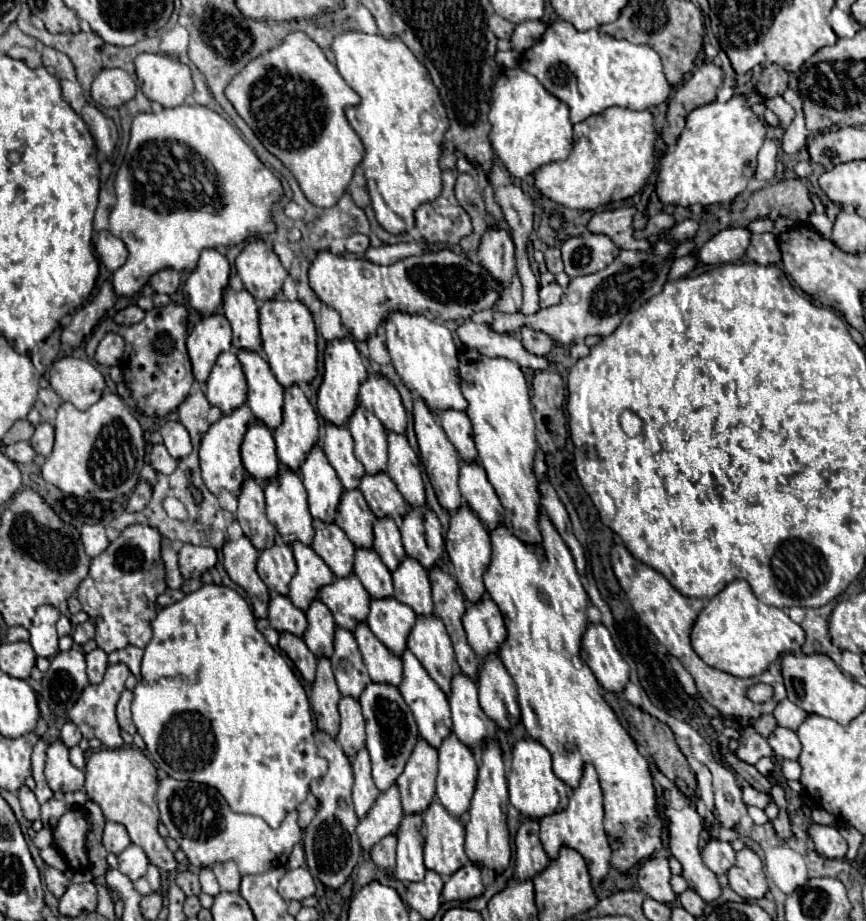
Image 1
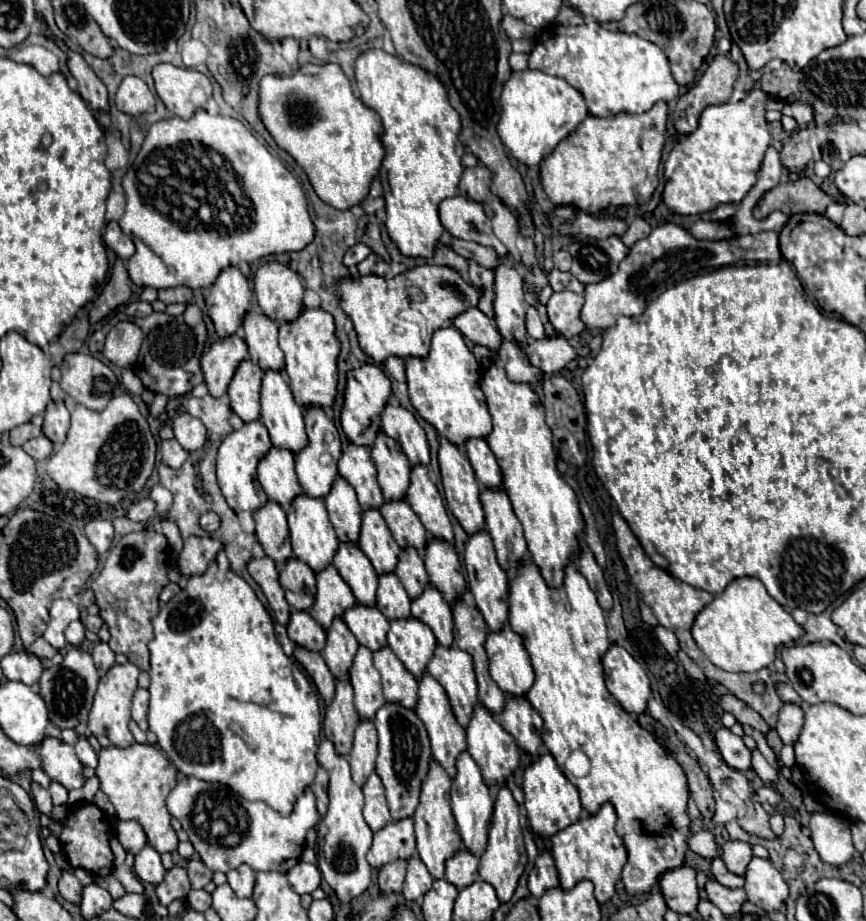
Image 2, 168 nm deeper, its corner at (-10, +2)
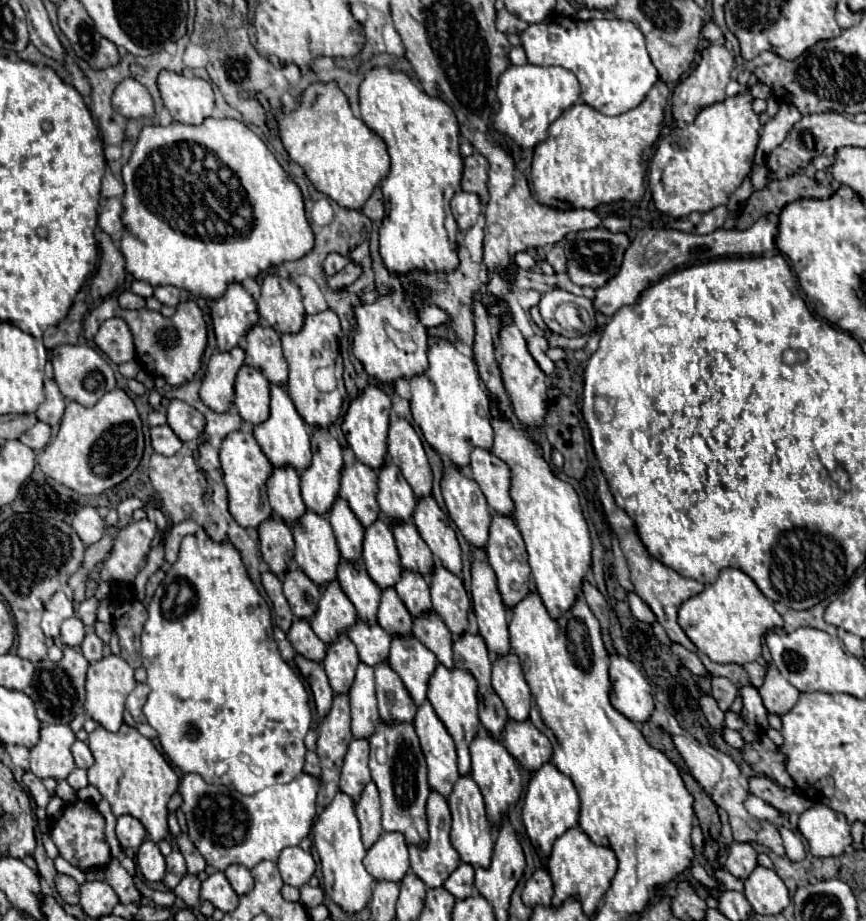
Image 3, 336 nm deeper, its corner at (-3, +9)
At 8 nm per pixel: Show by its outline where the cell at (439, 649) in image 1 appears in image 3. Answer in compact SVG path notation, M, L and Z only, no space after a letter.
M438 665L428 687L428 701L434 707L436 715L452 735L456 749L458 749L458 771L460 775L470 773L470 743L480 731L480 719L478 719L478 695L476 695L476 683L474 677L462 669L452 669L448 671L446 667Z

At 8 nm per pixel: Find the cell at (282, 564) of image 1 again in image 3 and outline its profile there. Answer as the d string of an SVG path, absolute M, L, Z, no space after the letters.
M290 569L284 575L282 585L292 613L298 619L310 619L318 609L318 599L322 597L320 587L310 581L300 569Z

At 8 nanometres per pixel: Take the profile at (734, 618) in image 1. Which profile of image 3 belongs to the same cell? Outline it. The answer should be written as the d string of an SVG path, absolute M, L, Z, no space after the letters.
M722 569L716 583L690 599L678 609L678 625L690 641L716 663L750 663L760 659L762 637L768 629L782 627L784 621L774 605L760 593L756 583L740 569Z

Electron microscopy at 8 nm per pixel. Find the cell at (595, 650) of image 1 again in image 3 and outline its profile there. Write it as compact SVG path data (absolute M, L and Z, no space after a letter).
M612 655L610 679L612 707L636 725L646 723L654 711L654 699L650 693L650 683L642 675L642 671L630 659Z

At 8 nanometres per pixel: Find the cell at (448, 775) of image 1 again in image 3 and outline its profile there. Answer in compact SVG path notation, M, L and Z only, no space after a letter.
M470 775L458 779L458 783L454 785L454 791L448 799L448 805L452 811L450 841L452 841L452 847L458 851L462 863L468 863L472 867L490 867L492 849L494 849L494 835L492 835L490 821L486 817L482 793Z

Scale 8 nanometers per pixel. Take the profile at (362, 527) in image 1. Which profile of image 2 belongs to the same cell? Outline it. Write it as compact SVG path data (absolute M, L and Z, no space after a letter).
M369 508L363 512L361 534L359 534L357 544L367 554L367 558L371 560L377 574L395 570L399 546L393 540L391 532L377 508Z

